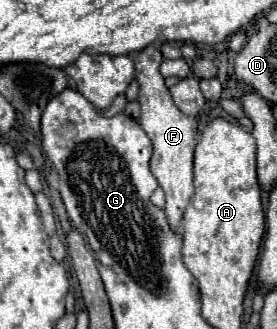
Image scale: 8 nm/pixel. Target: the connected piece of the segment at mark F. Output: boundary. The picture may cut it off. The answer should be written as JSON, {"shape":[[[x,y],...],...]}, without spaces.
{"shape":[[[148,45],[146,49],[134,53],[134,63],[136,63],[136,79],[140,83],[138,101],[142,105],[138,123],[152,141],[154,151],[152,151],[152,159],[150,159],[150,171],[166,195],[164,213],[168,217],[170,229],[176,231],[180,227],[184,209],[190,203],[190,197],[194,193],[192,159],[194,159],[198,121],[192,117],[184,117],[184,113],[180,113],[180,109],[176,109],[176,105],[172,105],[172,97],[168,97],[164,77],[160,75],[162,53],[154,45]]]}

